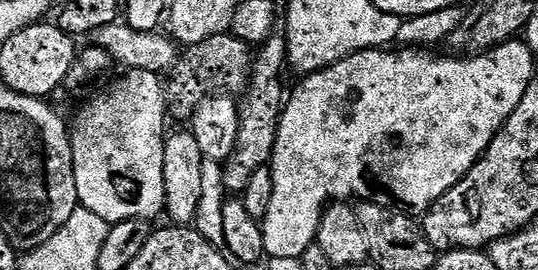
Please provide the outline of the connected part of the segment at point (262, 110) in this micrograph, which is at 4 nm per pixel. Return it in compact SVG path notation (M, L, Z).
M276 33L254 52L251 65L251 79L247 89L238 100L239 132L233 153L222 164L224 189L232 196L242 196L257 169L268 166L275 152L275 138L279 135L279 119L283 116L285 91L283 95L283 70L288 70L287 40Z

